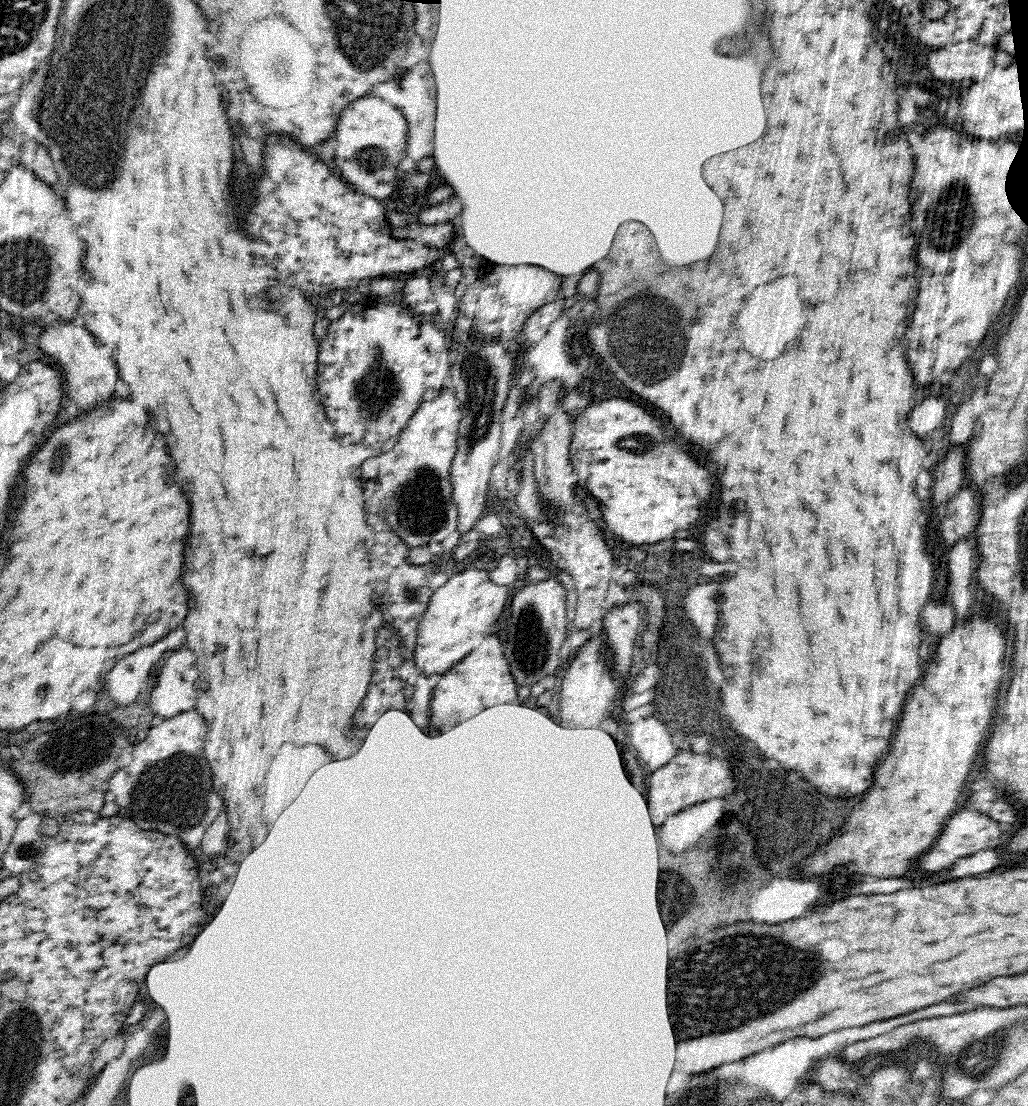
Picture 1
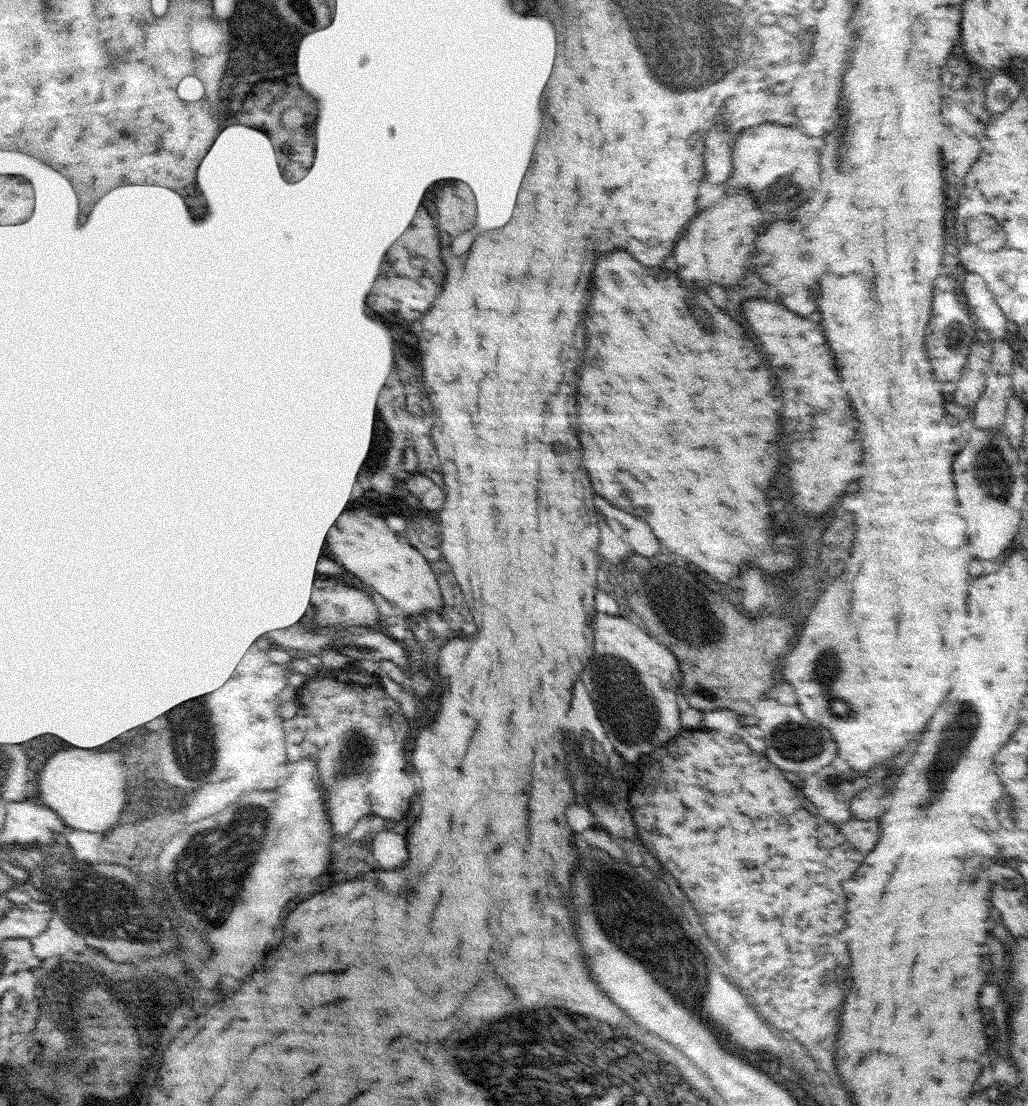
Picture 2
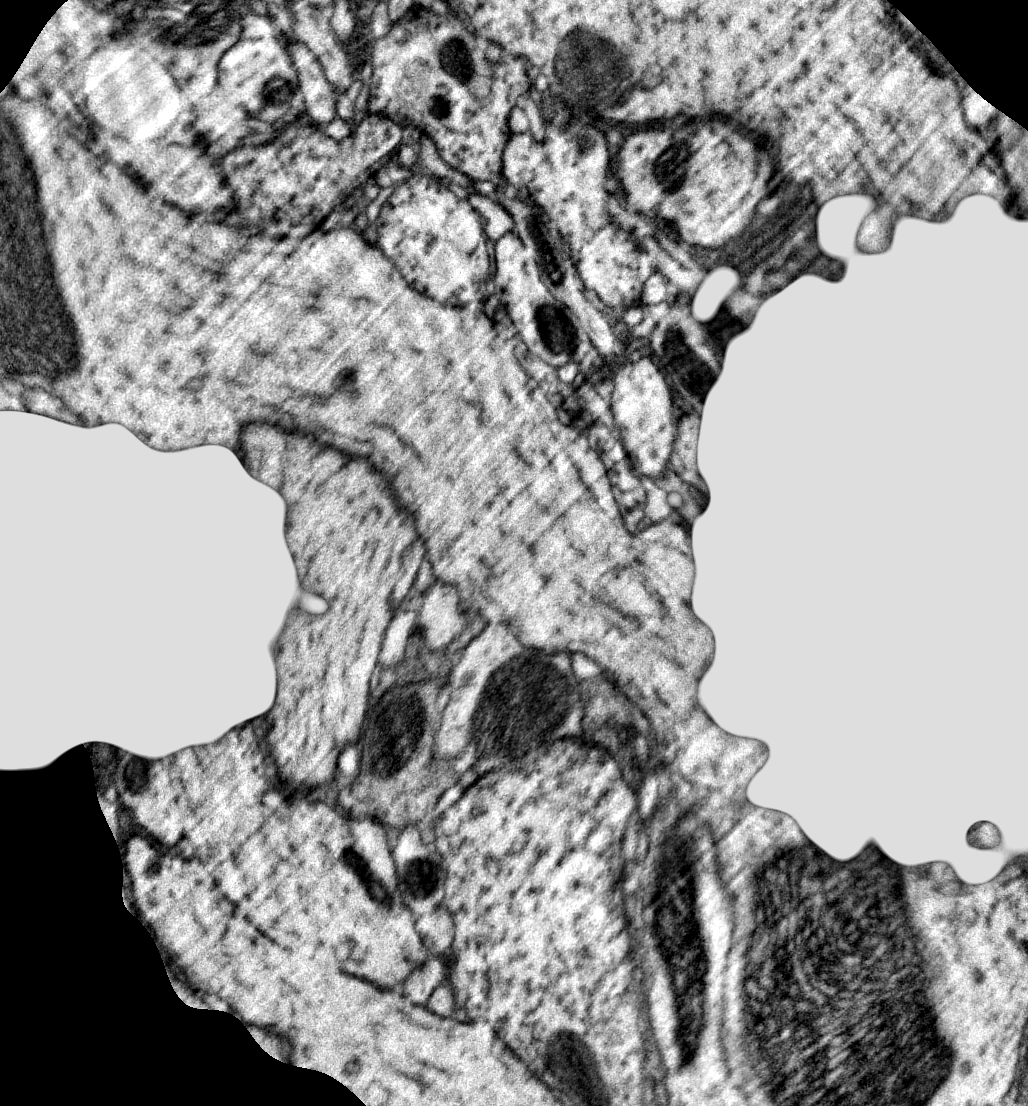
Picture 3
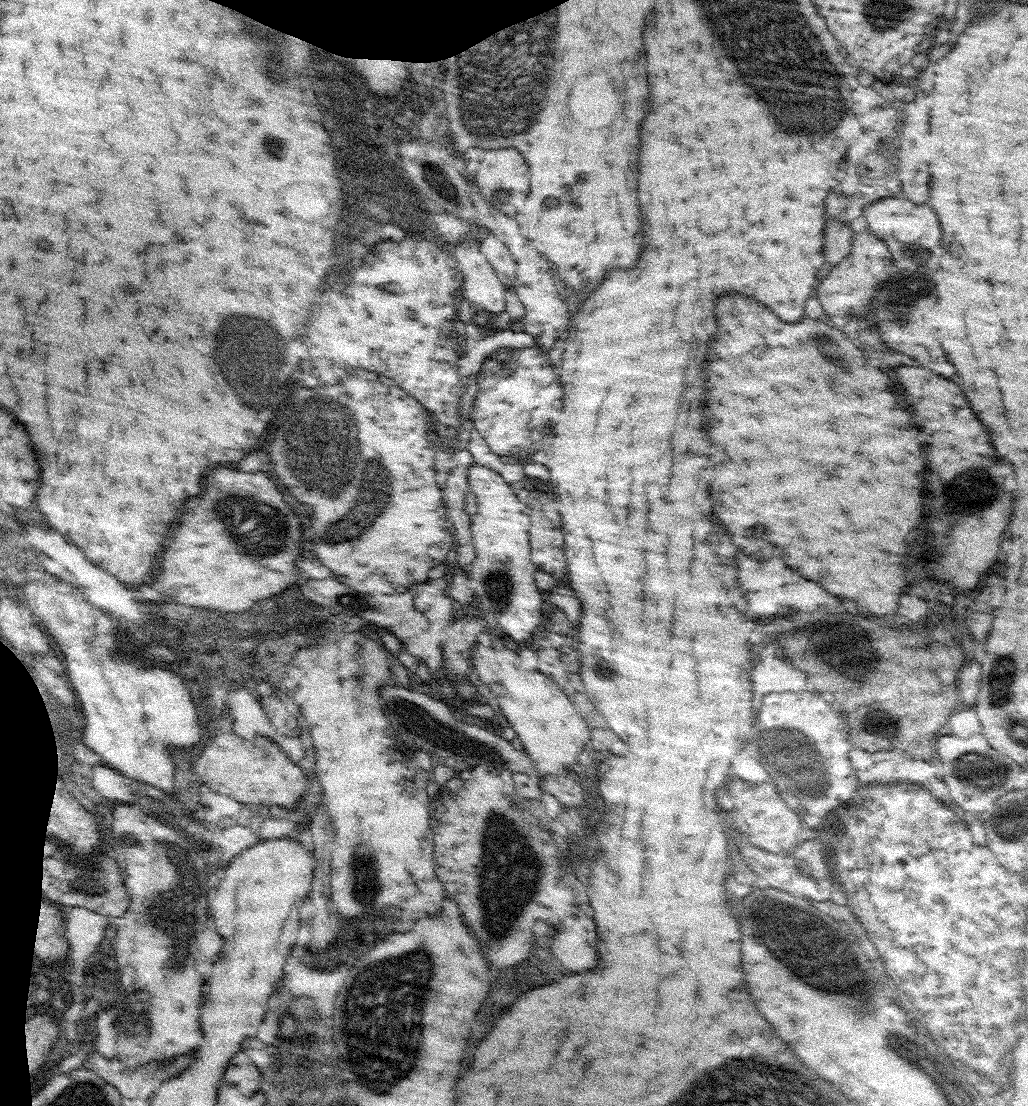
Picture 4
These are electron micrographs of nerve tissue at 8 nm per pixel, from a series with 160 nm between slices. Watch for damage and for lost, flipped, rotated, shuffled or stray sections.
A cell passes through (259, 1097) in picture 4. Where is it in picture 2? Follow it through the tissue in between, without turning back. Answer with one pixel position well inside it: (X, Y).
(17, 955)

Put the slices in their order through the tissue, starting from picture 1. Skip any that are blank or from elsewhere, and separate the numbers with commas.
1, 3, 2, 4

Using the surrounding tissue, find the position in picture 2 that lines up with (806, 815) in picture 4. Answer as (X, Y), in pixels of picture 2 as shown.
(614, 745)

